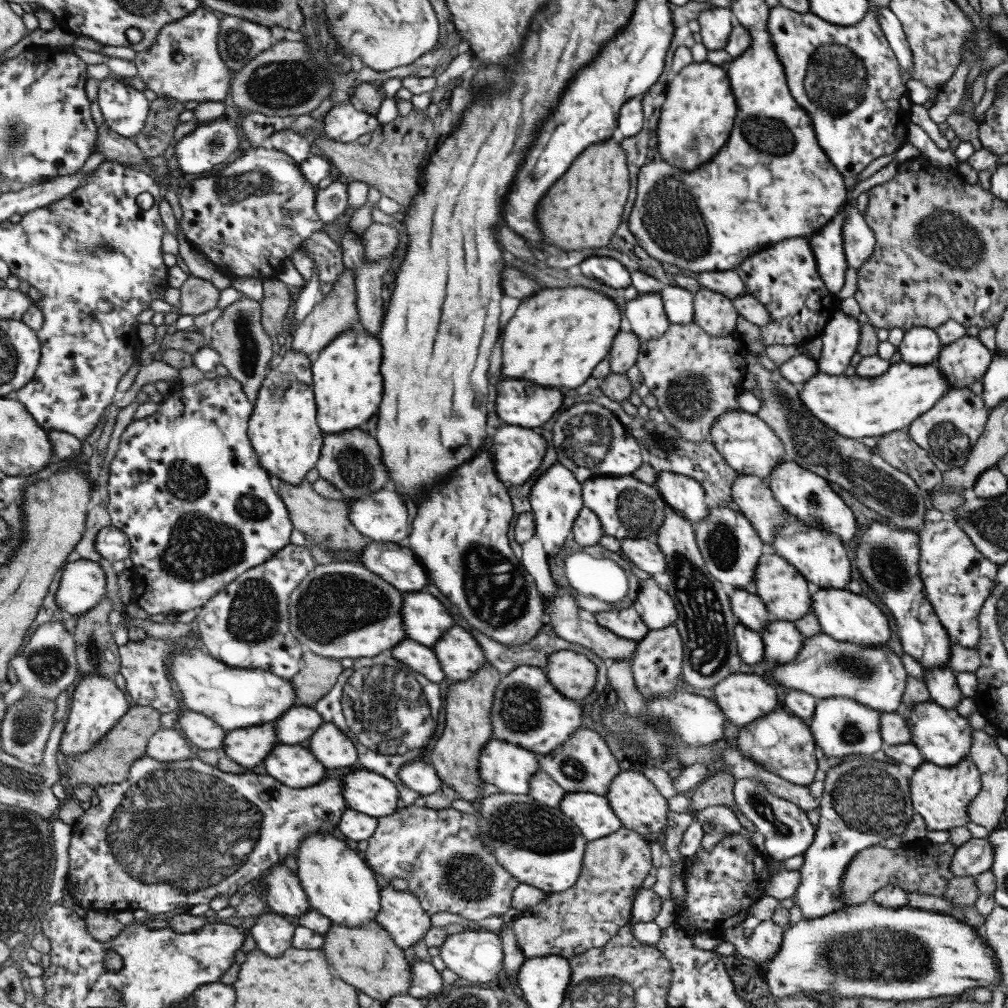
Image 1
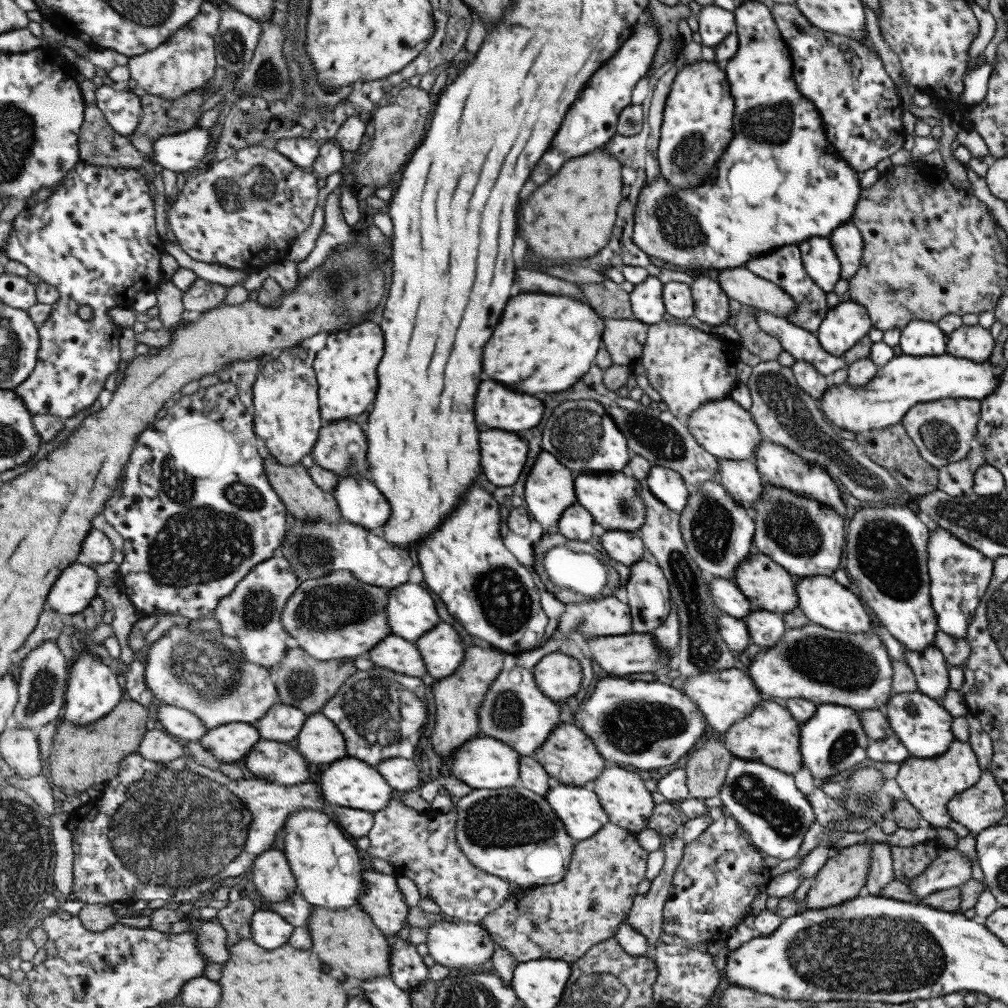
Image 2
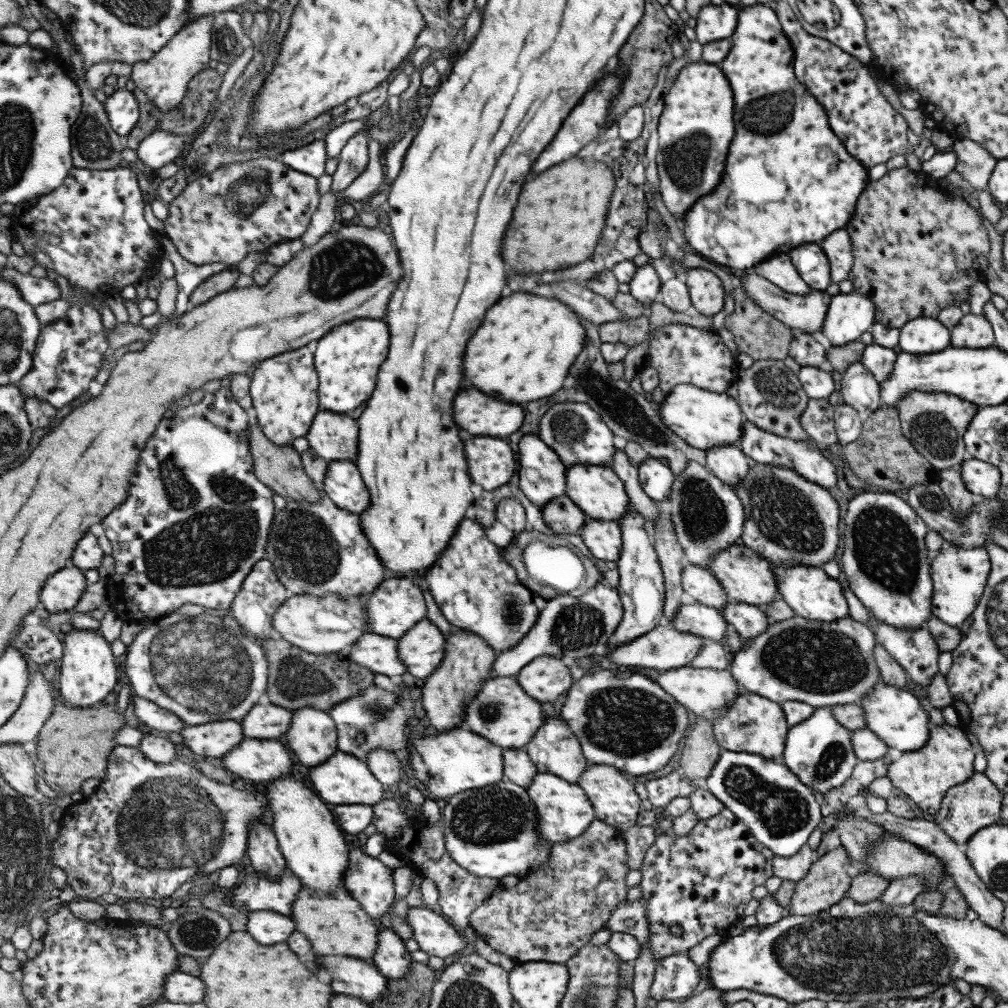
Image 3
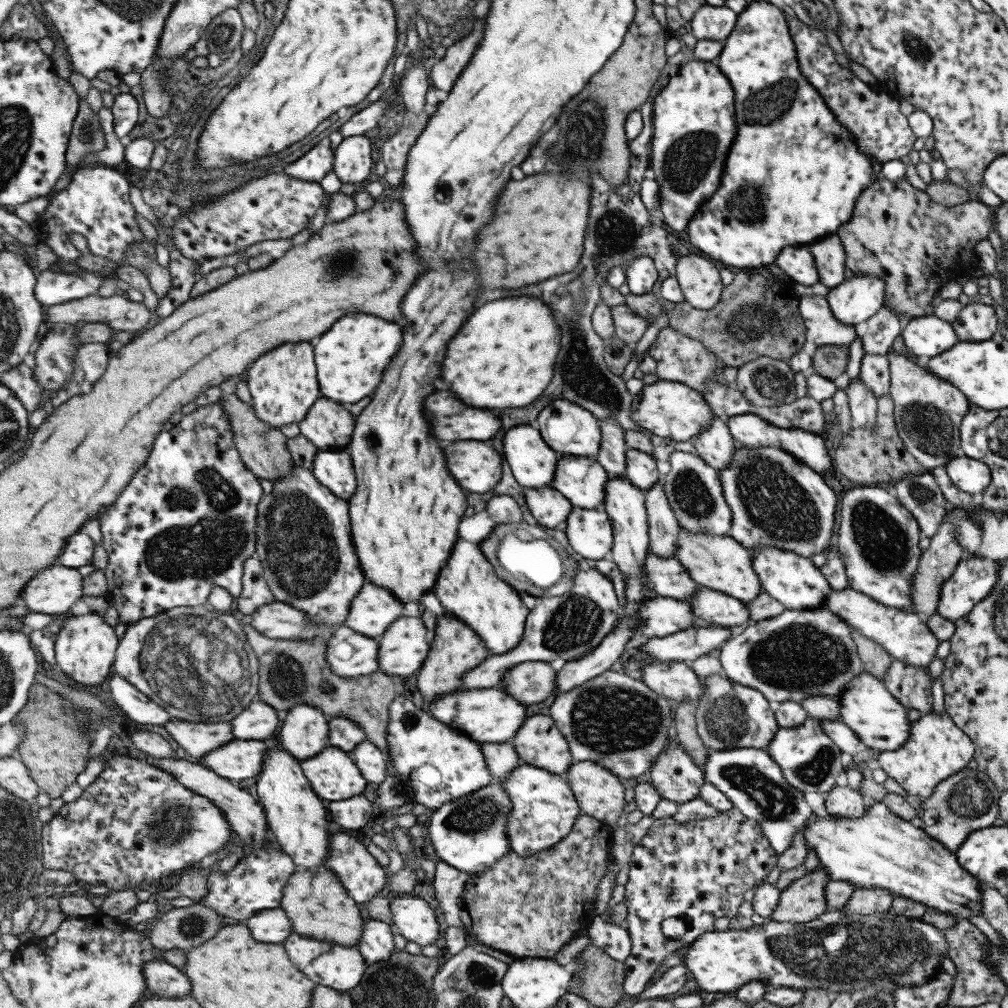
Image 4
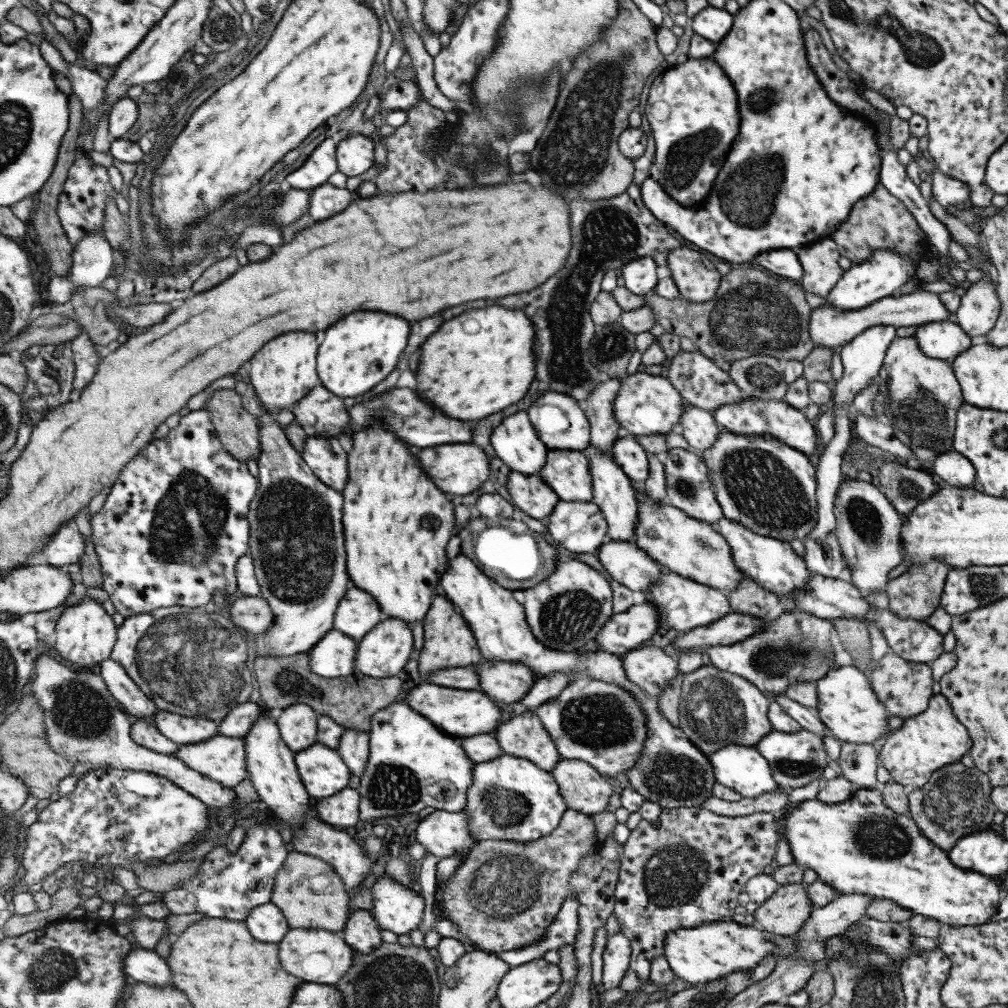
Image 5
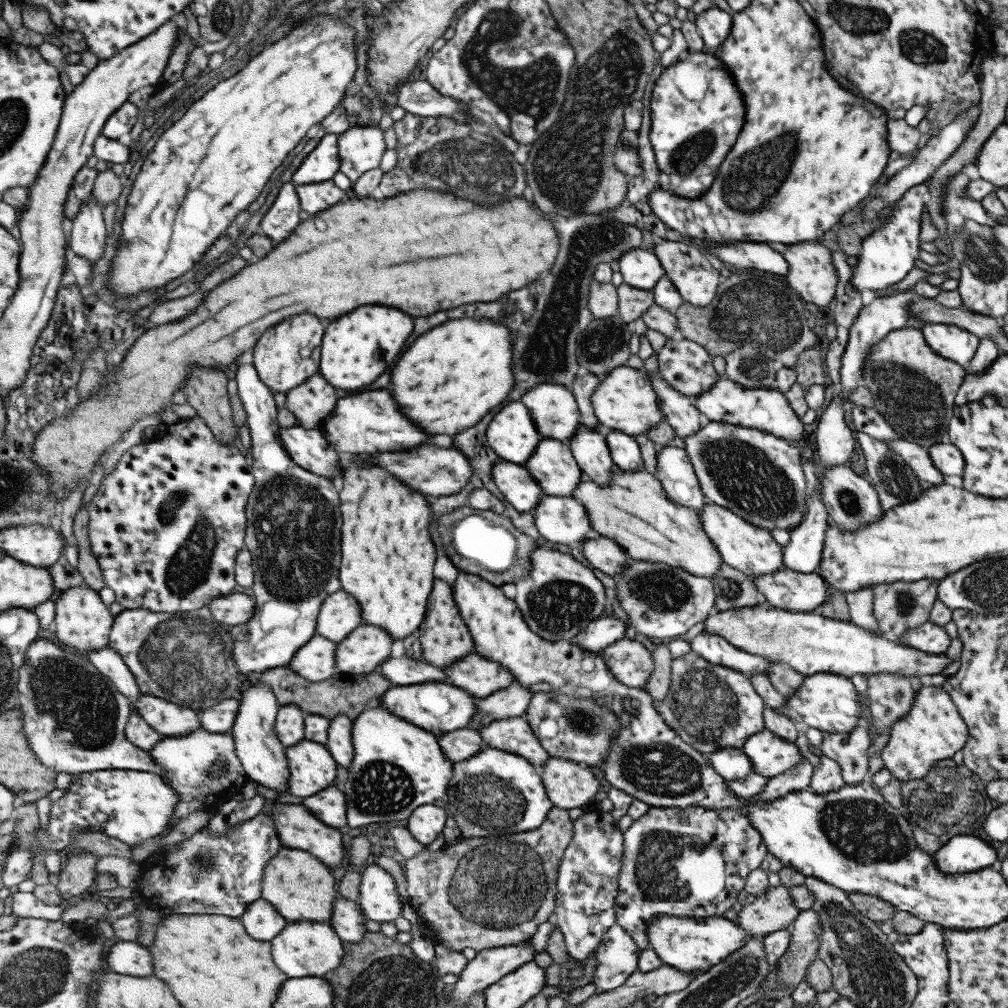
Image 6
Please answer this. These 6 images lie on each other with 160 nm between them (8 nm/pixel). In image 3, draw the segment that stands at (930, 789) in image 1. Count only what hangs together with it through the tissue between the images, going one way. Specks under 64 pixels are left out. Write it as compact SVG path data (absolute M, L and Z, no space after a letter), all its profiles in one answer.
M943 723L929 725L928 728L925 745L919 750L902 752L899 758L887 765L886 777L894 788L906 794L922 811L934 815L947 789L967 782L974 773L972 762L976 750L958 727Z

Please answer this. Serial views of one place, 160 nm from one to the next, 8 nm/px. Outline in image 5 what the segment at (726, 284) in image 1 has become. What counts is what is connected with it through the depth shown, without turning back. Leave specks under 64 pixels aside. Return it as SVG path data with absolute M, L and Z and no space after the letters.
M915 290L911 293L884 296L878 298L875 302L859 308L859 310L836 309L831 306L820 305L810 310L808 331L811 342L814 346L827 347L830 349L841 348L849 342L854 336L863 332L871 325L891 325L895 328L899 326L917 326L927 323L938 323L954 320L954 314L951 314L939 300L938 294Z

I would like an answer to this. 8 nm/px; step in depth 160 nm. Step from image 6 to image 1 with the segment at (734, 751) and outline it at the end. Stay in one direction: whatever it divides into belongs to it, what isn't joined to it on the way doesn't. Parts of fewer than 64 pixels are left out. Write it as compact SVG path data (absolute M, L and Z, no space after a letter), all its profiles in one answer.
M753 779L734 780L732 786L734 804L741 816L745 816L757 832L763 836L763 855L773 861L785 861L793 856L802 855L813 842L814 830L809 823L805 811L792 802L783 800L777 795L768 793L761 781Z

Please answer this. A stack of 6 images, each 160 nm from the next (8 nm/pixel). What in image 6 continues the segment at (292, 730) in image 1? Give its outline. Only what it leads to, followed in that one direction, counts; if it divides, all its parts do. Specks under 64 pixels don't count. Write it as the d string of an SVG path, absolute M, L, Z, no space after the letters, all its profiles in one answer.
M228 698L215 706L202 710L200 713L202 727L212 733L231 734L240 706L240 699Z

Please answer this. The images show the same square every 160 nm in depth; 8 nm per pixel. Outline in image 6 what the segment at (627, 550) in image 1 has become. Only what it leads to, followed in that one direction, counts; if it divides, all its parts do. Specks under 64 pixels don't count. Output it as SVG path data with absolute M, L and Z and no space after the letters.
M543 495L529 513L537 532L549 542L573 545L594 536L585 509L571 496Z

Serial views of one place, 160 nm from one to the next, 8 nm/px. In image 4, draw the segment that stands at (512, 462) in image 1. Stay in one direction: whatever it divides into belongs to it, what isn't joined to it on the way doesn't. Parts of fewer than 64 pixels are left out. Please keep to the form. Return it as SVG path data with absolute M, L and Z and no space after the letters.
M454 441L442 448L445 466L467 493L492 491L501 477L502 455L496 442Z

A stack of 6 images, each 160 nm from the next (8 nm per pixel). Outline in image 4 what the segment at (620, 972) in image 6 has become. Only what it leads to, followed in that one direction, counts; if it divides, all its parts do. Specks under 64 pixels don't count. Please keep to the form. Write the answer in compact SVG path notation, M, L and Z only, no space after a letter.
M593 914L586 928L586 934L590 938L590 942L597 948L600 948L608 958L615 962L624 963L630 953L630 938L626 928L614 925L610 922L601 920L600 914Z

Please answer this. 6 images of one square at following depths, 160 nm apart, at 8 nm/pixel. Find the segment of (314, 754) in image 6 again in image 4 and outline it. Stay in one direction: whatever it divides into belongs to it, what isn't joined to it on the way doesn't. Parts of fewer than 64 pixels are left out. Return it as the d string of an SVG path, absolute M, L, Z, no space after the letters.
M327 747L321 754L301 763L315 792L326 803L363 795L366 779L355 766L353 757L339 747Z

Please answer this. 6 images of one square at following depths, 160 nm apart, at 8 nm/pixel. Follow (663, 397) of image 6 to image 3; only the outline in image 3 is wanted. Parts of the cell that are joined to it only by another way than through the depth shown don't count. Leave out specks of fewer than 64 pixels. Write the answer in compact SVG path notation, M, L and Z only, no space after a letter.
M717 445L706 448L705 468L723 484L733 488L745 478L751 460L744 456L737 445Z

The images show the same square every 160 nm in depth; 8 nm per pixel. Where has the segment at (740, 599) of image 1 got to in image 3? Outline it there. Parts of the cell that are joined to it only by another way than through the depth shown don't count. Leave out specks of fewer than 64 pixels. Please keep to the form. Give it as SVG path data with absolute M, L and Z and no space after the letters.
M689 565L680 573L680 587L699 604L720 610L729 601L716 578L705 568Z

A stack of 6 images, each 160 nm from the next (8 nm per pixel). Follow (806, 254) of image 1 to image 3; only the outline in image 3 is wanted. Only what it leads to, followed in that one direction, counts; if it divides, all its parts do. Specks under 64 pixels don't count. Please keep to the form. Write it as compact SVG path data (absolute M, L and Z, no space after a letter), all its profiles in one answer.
M781 253L756 264L751 270L778 286L781 290L798 295L806 295L811 288L803 282L791 264L788 253Z

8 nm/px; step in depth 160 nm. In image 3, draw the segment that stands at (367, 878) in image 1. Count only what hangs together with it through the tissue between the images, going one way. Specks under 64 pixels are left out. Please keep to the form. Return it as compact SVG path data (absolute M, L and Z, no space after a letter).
M291 775L272 781L266 795L274 814L272 828L288 868L299 875L302 886L320 895L335 894L343 884L342 878L350 863L347 863L347 844L339 832L338 819L331 812L331 805L316 790L310 790L305 782Z

